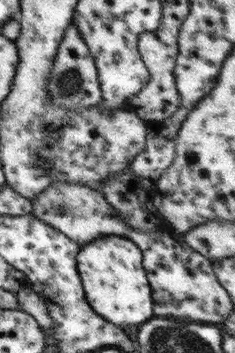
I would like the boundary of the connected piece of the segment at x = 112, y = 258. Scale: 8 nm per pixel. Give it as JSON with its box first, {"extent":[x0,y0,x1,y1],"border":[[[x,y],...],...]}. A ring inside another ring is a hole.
{"extent":[77,234,152,326],"border":[[[107,234],[88,245],[80,246],[77,267],[90,305],[102,318],[110,318],[116,326],[134,326],[152,318],[152,298],[146,280],[144,254],[137,243],[121,235]]]}

